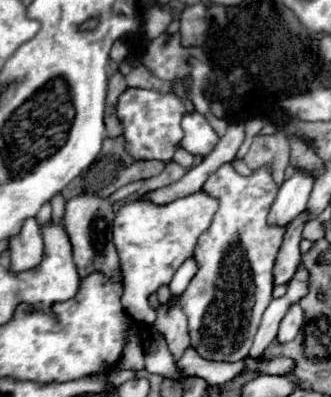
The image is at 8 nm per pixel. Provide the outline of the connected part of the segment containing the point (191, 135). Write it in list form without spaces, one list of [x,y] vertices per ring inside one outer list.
[[[198,111],[184,113],[182,129],[184,129],[184,137],[180,139],[180,147],[192,155],[208,155],[218,141],[216,131],[206,121],[206,117],[200,115]]]

